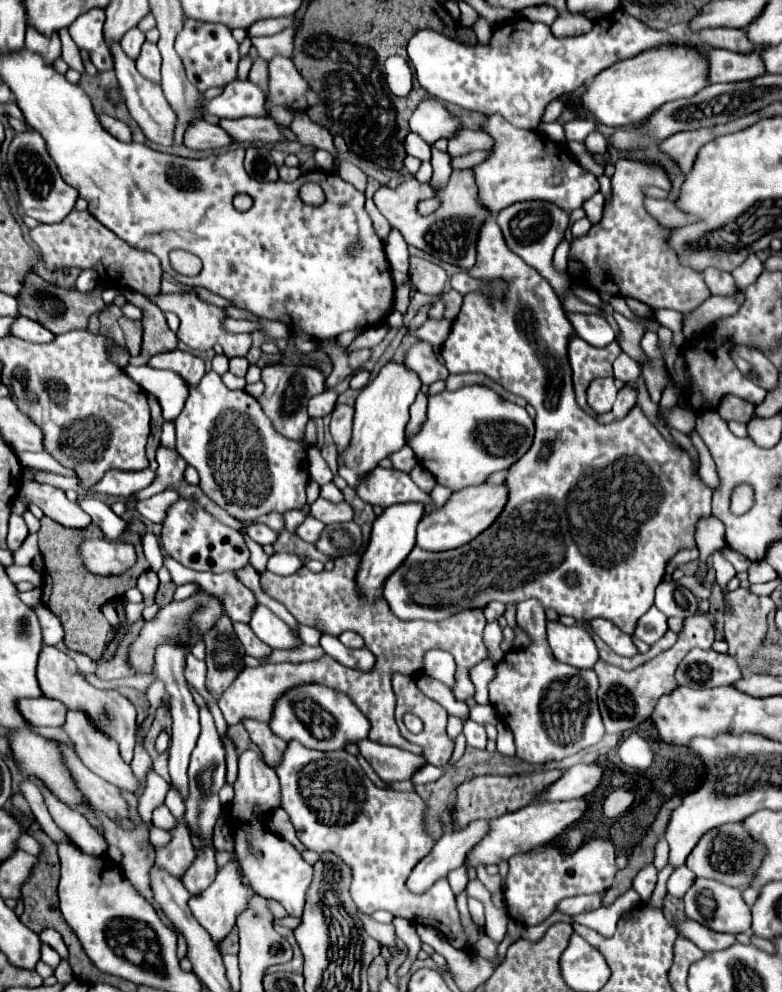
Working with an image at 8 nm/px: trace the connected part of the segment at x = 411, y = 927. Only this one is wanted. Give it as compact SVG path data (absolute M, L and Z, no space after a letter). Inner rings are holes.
M394 917L394 927L396 927L396 935L400 937L400 941L404 941L406 943L406 947L408 947L408 957L406 957L406 961L400 965L400 969L398 969L398 975L406 975L408 971L410 971L410 967L412 967L412 963L416 961L416 955L418 955L418 951L422 949L422 941L416 932L415 924L408 920L402 919L402 917Z

